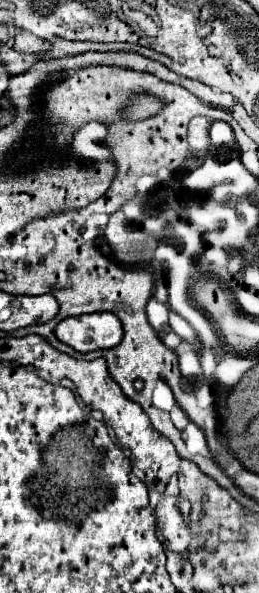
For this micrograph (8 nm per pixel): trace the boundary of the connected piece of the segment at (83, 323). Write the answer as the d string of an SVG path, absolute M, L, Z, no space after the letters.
M101 311L79 317L65 317L55 327L55 335L77 351L89 353L95 349L111 349L119 345L123 339L123 327L113 313Z

